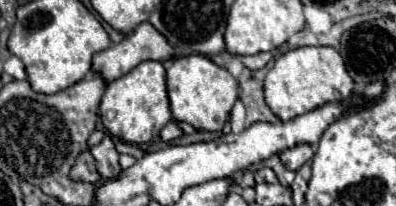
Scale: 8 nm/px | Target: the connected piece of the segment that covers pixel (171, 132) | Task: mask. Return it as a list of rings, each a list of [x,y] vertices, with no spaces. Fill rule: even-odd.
[[[170,121],[170,123],[166,123],[166,127],[162,129],[160,137],[162,137],[162,141],[174,141],[174,139],[178,139],[182,133],[184,133],[184,131],[182,131],[174,121]]]

